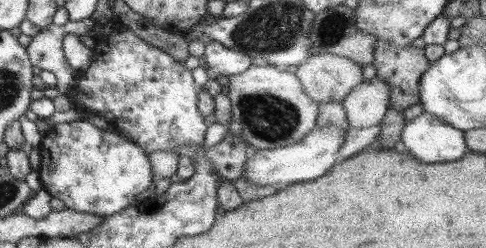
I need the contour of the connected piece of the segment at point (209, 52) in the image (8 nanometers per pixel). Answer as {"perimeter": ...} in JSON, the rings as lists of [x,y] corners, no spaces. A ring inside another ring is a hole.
{"perimeter":[[[213,41],[204,45],[202,56],[205,60],[206,75],[211,80],[215,80],[219,74],[227,77],[232,74],[241,74],[251,65],[249,55],[241,54],[240,51],[229,50],[221,43]]]}

